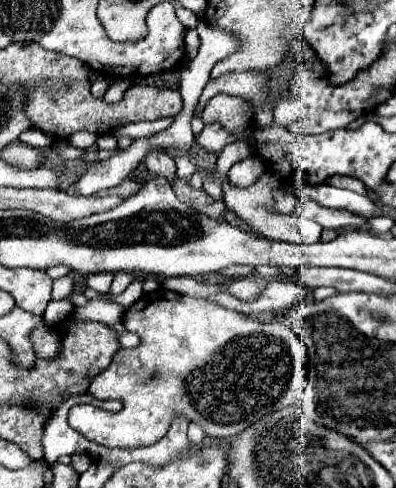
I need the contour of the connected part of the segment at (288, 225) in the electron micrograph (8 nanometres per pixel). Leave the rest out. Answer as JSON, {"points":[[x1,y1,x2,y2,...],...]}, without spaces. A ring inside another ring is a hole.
{"points":[[265,172,255,184,247,186,247,188,237,188,231,186,229,180,223,182,223,192,225,192,225,204,229,210,233,210,237,216,241,216,243,220,247,220,259,234,277,234,277,236,267,236,271,240,283,240,283,242,299,242,299,244,317,244,321,242,321,230,319,224,313,224,311,220,305,218,297,218,293,214,277,214,271,210,271,202,273,202,273,188,279,186,279,180,275,178,275,174]]}

